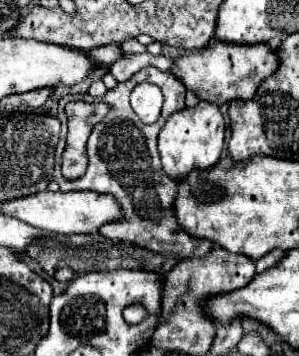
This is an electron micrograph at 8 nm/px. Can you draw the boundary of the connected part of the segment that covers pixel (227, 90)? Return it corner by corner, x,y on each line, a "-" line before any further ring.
215,42
203,50
195,50
175,58
175,76
193,90
201,100
217,106
229,104
231,100
251,100
259,84
279,68
279,54
269,44
225,44

